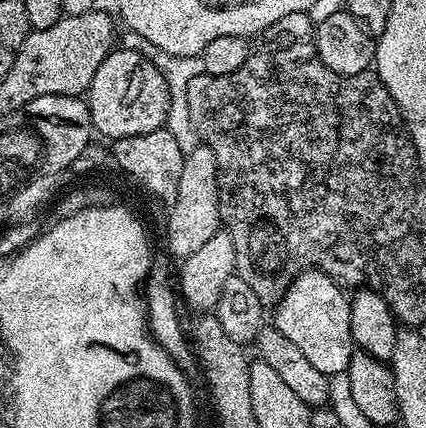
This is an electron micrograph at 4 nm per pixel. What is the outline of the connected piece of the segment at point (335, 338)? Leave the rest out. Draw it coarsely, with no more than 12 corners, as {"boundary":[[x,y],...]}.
{"boundary":[[307,270],[273,309],[273,327],[328,378],[356,351],[351,297]]}

